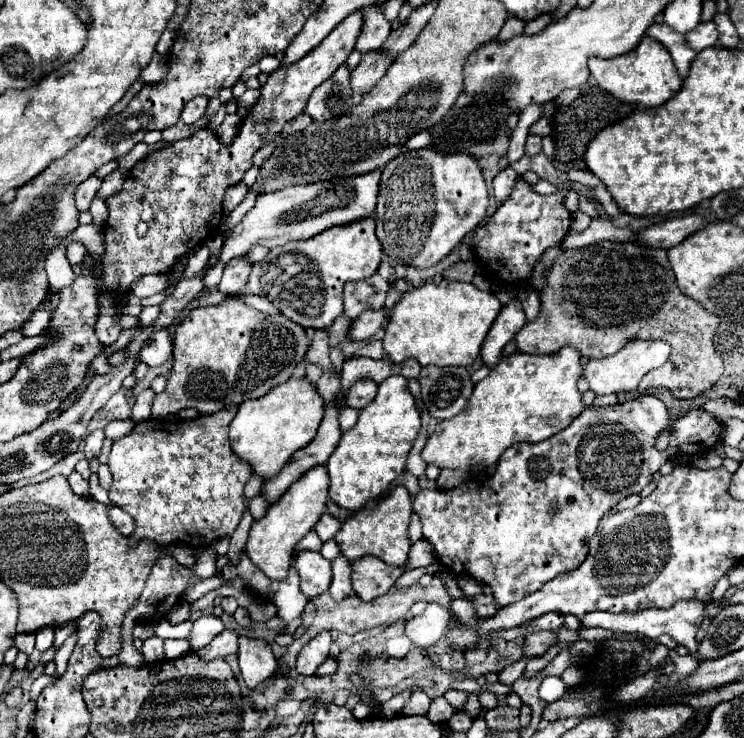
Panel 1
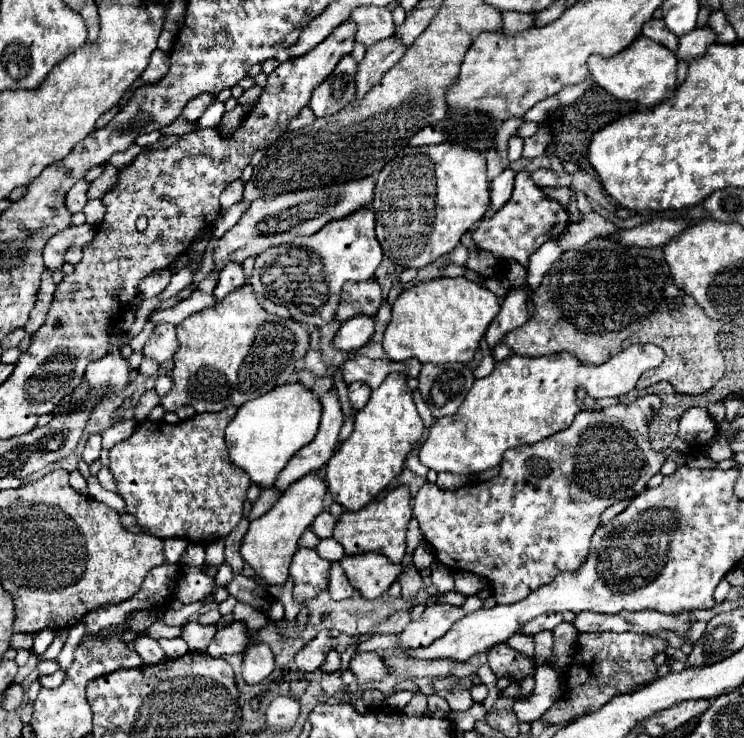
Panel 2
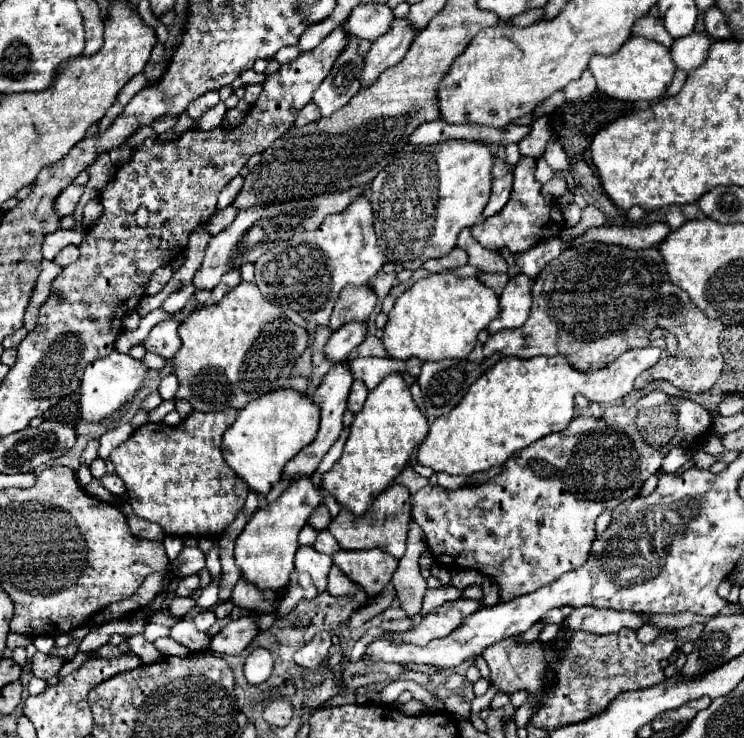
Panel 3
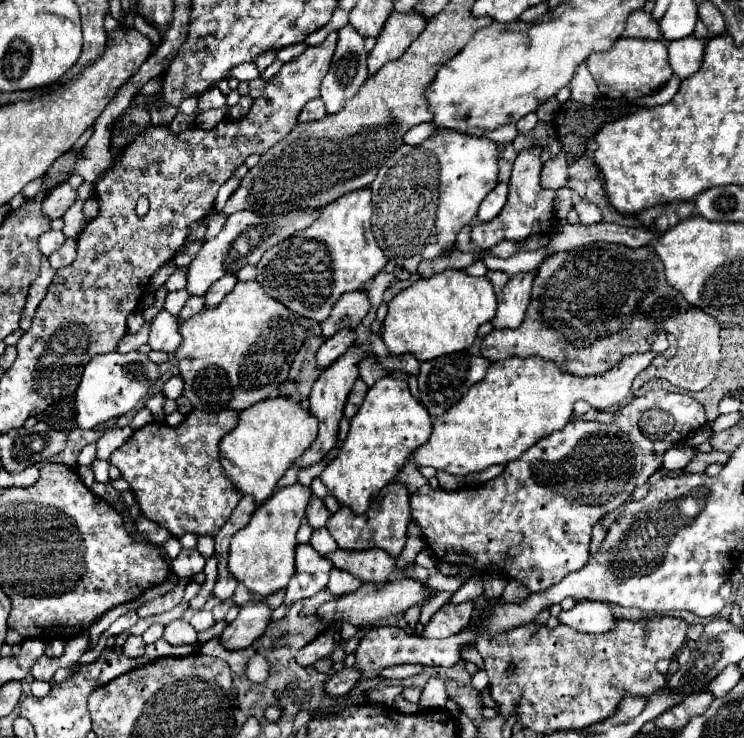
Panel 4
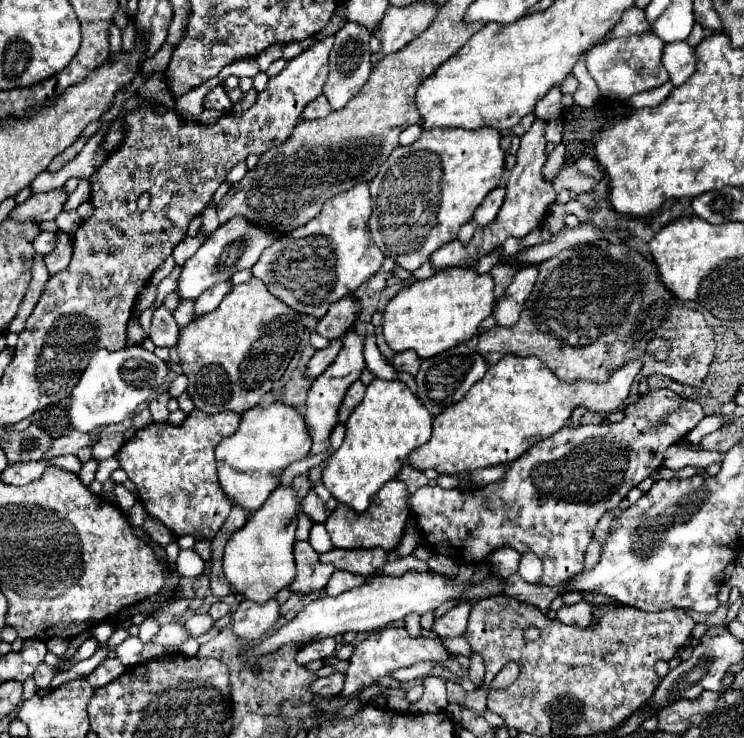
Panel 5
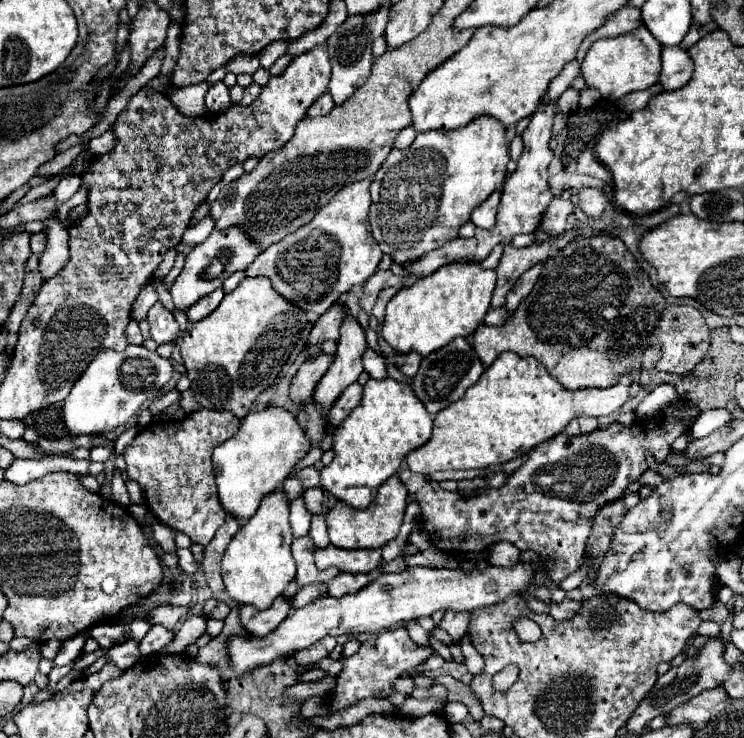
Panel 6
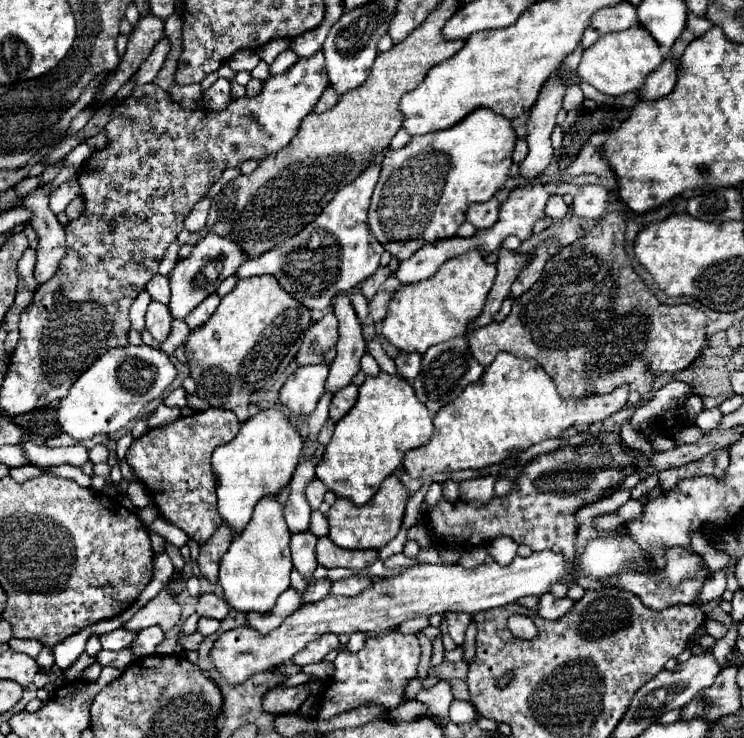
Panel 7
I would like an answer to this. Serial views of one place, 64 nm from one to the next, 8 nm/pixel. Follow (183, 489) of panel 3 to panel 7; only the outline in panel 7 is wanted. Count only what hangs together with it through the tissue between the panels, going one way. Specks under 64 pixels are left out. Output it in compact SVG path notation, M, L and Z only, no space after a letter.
M208 408L148 430L142 438L134 440L126 452L126 462L134 476L148 486L160 516L184 530L198 544L204 544L222 524L216 512L216 480L210 470L210 456L214 448L230 442L238 430L240 422L232 410Z

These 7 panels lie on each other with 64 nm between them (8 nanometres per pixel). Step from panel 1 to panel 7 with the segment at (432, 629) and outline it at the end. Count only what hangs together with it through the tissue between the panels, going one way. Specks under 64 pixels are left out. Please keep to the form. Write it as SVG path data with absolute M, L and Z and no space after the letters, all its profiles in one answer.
M448 612L446 614L446 622L448 622L448 630L452 640L456 642L456 646L464 644L464 632L470 624L472 616L464 616L464 612Z

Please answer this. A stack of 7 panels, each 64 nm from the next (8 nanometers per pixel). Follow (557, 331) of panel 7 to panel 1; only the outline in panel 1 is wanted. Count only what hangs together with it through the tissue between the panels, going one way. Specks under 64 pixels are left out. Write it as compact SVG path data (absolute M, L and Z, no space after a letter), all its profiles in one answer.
M598 242L598 244L586 246L586 248L576 248L576 250L566 248L566 250L562 250L562 254L556 258L554 266L552 266L550 272L548 272L546 288L540 292L540 314L538 314L538 318L532 320L532 322L528 322L528 324L516 334L514 340L516 340L518 352L524 352L524 354L554 354L554 352L558 352L560 348L570 346L570 348L576 348L584 358L592 358L592 360L594 360L594 358L600 360L600 358L606 358L606 356L615 354L618 348L622 348L622 346L624 346L626 342L630 342L630 340L662 340L662 342L668 342L670 348L672 348L668 362L662 364L660 368L648 372L640 381L637 389L640 390L640 392L644 392L646 388L658 388L658 386L660 386L660 388L668 388L676 398L694 398L694 396L700 396L702 392L710 390L710 388L720 380L720 376L724 374L724 360L722 360L722 356L718 354L718 350L716 350L716 346L714 346L714 336L716 336L718 324L720 324L720 320L718 320L714 314L706 312L698 302L694 302L692 298L688 298L686 294L682 294L682 292L678 290L678 286L676 286L676 282L674 282L674 272L672 272L672 268L670 268L670 264L668 264L666 250L662 250L662 248L646 248L646 246L640 246L640 244L636 244L636 242Z

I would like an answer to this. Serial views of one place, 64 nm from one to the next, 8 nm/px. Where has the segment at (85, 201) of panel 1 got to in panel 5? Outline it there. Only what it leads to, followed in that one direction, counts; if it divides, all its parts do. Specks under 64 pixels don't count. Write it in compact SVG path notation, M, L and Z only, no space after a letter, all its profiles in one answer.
M52 190L44 194L32 194L24 204L18 204L10 212L10 220L14 222L26 222L26 220L54 220L62 212L62 204L66 202L66 194L62 190Z

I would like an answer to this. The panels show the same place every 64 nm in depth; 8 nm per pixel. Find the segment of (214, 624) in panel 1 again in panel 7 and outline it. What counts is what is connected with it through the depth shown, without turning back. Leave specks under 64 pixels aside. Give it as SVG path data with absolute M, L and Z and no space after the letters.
M150 626L150 628L144 628L140 634L136 634L136 638L134 638L132 644L130 644L130 650L132 650L132 654L134 654L136 658L144 658L144 656L154 654L156 644L160 644L162 640L164 640L162 628Z

